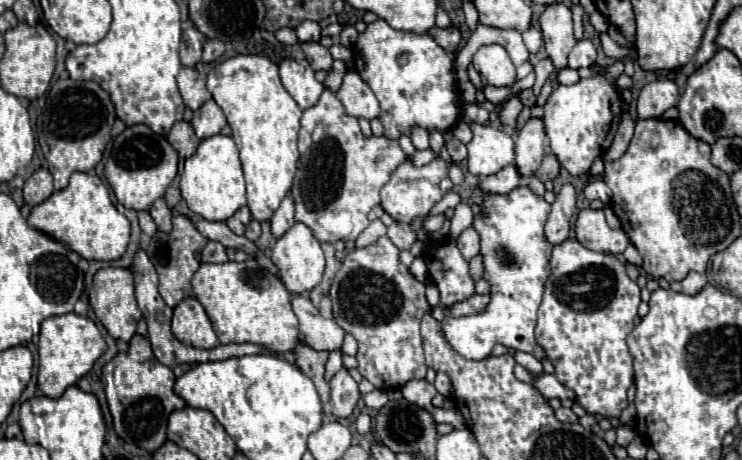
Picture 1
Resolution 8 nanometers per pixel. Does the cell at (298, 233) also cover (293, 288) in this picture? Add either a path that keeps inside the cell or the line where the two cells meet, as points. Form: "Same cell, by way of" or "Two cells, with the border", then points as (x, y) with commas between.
Same cell, by way of (303, 250), (293, 282)

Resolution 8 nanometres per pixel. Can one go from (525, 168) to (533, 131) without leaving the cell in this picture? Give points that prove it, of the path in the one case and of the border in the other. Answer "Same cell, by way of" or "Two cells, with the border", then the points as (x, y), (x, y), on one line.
Same cell, by way of (534, 151)

